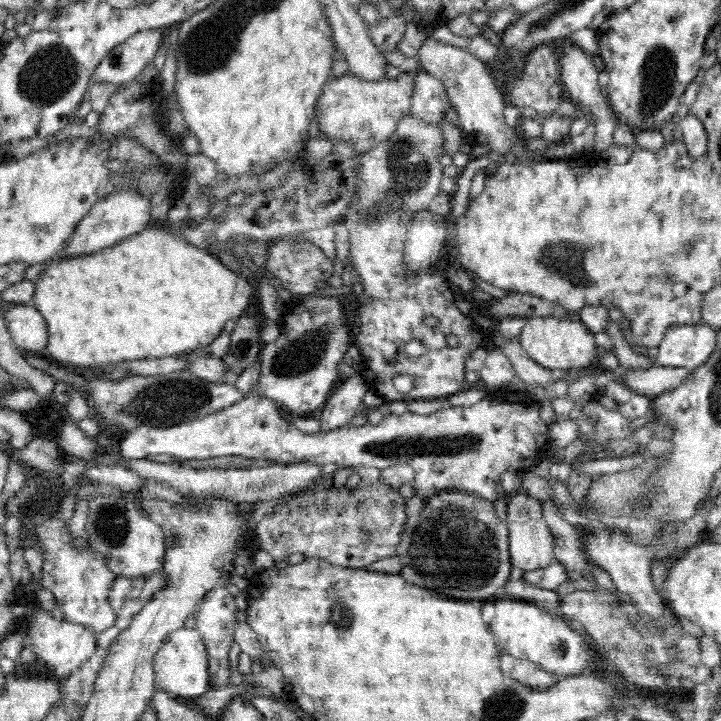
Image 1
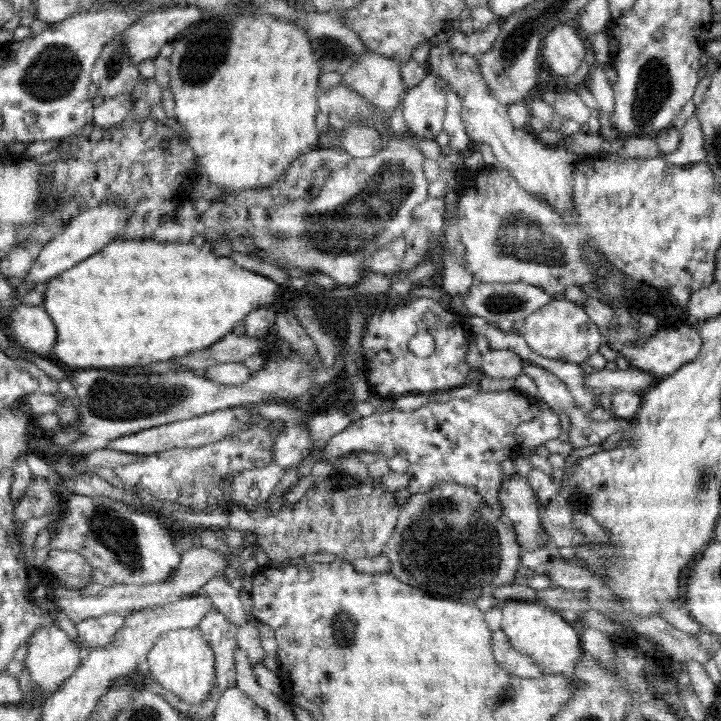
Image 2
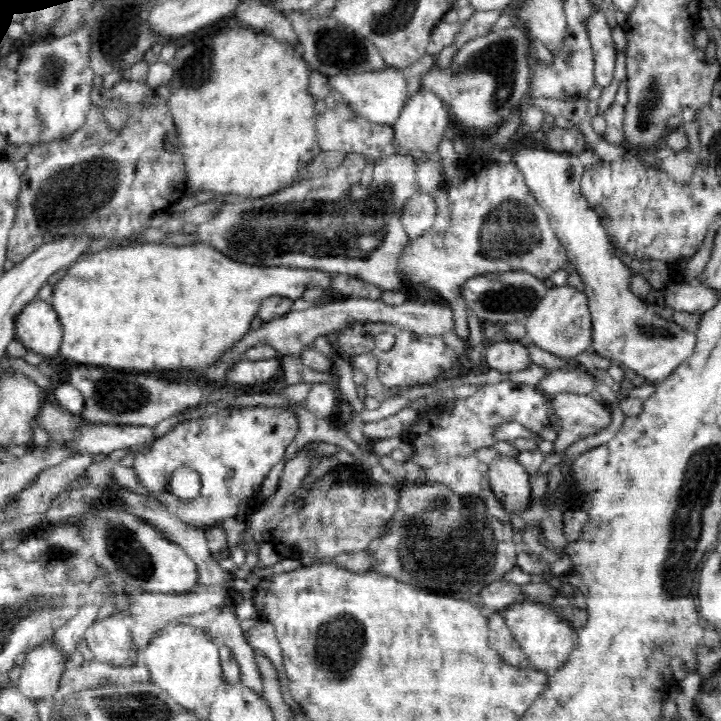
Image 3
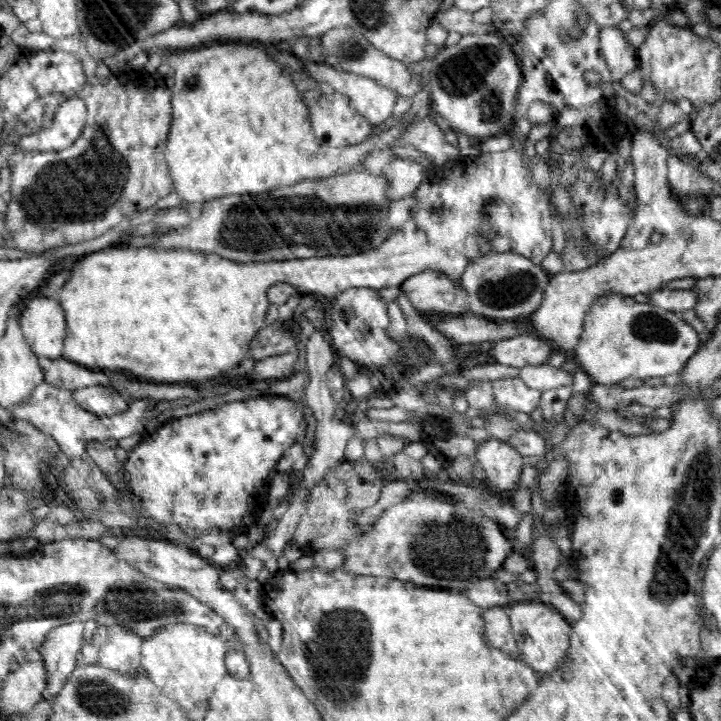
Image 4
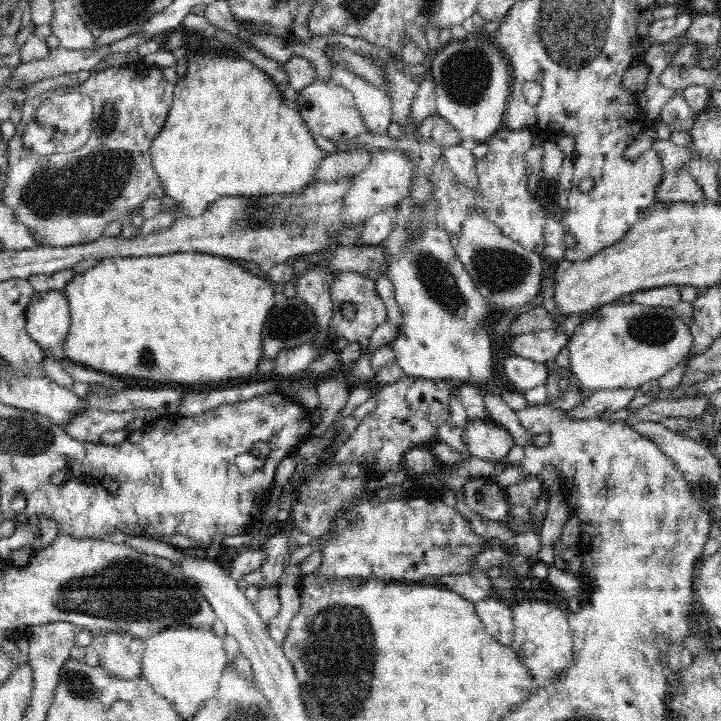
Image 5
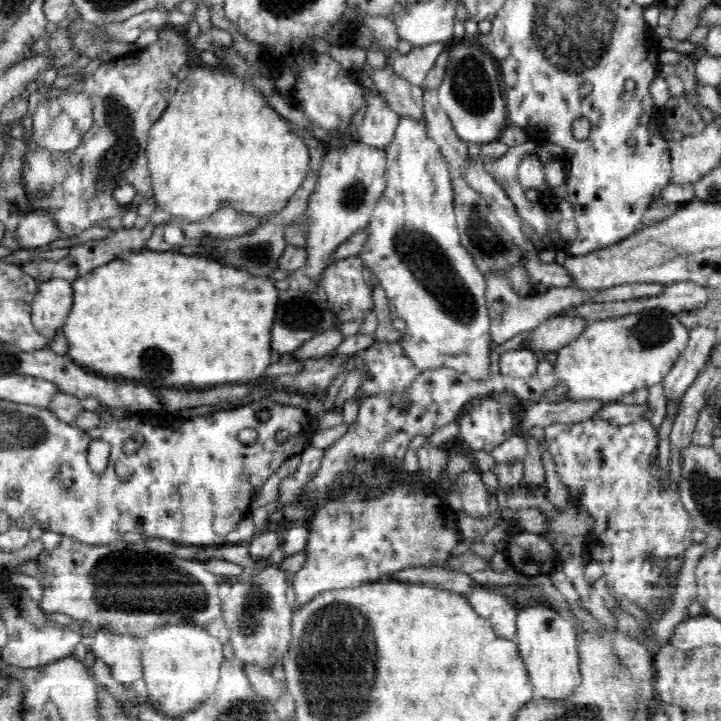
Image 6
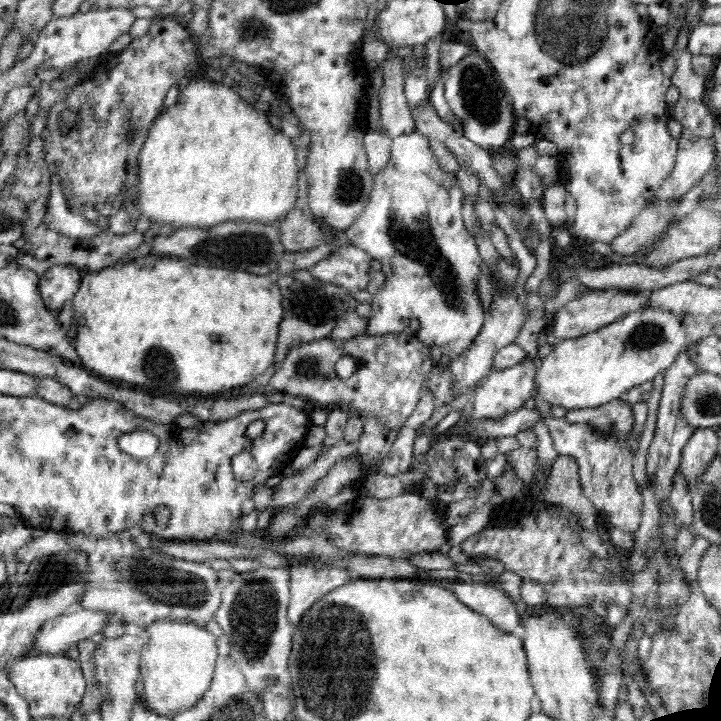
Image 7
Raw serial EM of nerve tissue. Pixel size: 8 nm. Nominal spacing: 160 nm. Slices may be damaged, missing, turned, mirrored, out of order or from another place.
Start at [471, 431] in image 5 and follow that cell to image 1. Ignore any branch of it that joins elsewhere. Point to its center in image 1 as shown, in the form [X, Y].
[531, 544]

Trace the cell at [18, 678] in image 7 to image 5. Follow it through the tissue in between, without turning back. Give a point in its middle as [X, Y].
[92, 710]

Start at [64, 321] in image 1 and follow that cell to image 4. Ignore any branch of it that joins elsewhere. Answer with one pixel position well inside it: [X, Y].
[182, 316]

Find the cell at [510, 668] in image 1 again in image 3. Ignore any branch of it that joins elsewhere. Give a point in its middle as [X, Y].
[499, 635]

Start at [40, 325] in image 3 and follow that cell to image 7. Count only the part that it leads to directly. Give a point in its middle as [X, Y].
[60, 284]

